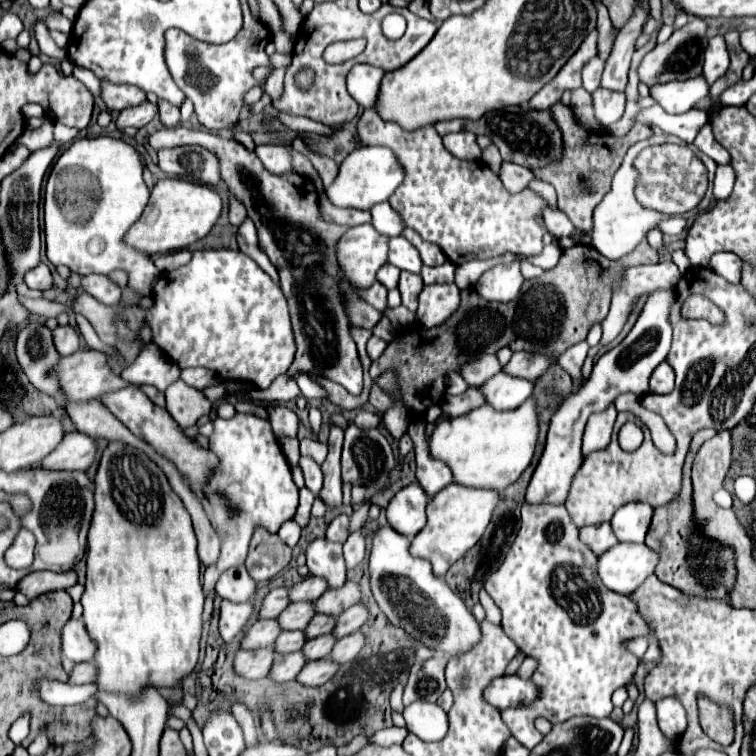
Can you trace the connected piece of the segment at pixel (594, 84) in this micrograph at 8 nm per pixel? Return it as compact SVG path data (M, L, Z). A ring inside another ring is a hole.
M595 57L584 66L581 73L582 86L586 87L590 93L596 91L596 89L600 87L600 81L605 65L605 61L601 60L599 57Z

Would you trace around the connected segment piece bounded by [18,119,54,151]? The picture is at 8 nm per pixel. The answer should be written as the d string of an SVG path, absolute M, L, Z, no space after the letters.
M44 119L42 127L38 129L26 129L26 133L18 139L18 143L26 145L30 151L40 151L40 149L46 149L52 145L52 119Z

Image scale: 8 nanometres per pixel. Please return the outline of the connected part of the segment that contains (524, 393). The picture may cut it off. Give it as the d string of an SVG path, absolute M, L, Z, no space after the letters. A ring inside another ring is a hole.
M506 371L496 373L492 379L488 379L480 391L484 391L486 403L496 407L498 411L508 411L520 407L534 391L534 383L522 377L508 375Z

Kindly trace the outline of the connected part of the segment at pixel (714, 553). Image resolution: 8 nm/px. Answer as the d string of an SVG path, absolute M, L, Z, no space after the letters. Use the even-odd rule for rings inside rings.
M702 429L694 435L690 443L690 451L686 455L684 463L684 481L682 481L682 493L668 505L658 507L656 515L652 517L652 527L646 535L646 545L654 551L660 553L660 563L656 567L656 577L682 593L690 597L700 597L700 599L718 599L718 601L728 601L730 593L736 585L736 557L734 551L726 545L720 545L718 541L712 541L704 533L698 531L696 519L694 519L694 505L692 505L692 477L690 477L690 467L694 461L696 451L700 445L714 437L714 429Z

